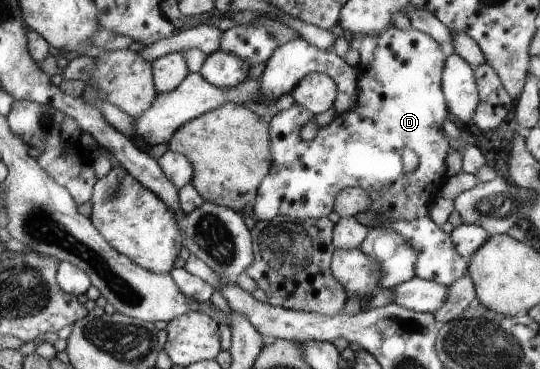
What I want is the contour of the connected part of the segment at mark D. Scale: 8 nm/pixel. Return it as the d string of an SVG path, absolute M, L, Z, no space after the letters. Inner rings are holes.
M394 25L379 35L353 35L350 46L360 52L360 63L356 67L357 105L348 113L332 113L330 123L322 126L312 141L303 141L300 135L302 126L313 116L305 108L294 104L272 117L269 123L272 168L258 185L253 213L260 222L275 220L279 216L292 220L318 220L329 217L339 192L345 188L364 189L371 199L369 212L380 217L380 227L393 230L419 254L414 267L415 276L448 288L467 275L469 261L458 251L450 235L442 231L429 215L429 208L439 197L448 173L446 153L450 143L440 133L442 121L449 111L441 89L447 51L425 32L412 27L402 31Z

